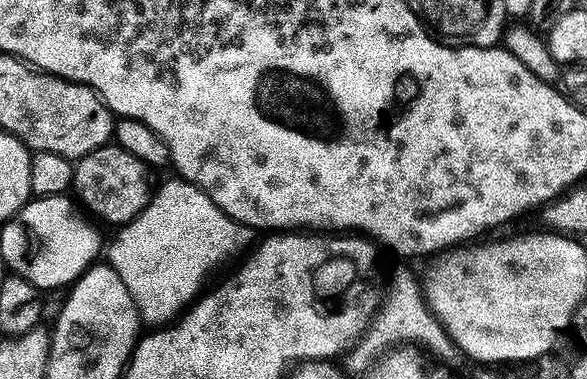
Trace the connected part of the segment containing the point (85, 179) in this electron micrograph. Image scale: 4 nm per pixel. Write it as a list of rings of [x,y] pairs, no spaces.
[[[109,145],[90,153],[75,164],[74,195],[76,193],[75,198],[97,220],[105,219],[113,223],[113,228],[119,229],[125,223],[133,223],[151,205],[154,194],[152,175],[153,172],[145,163],[138,161],[134,153],[126,153],[126,149]]]

